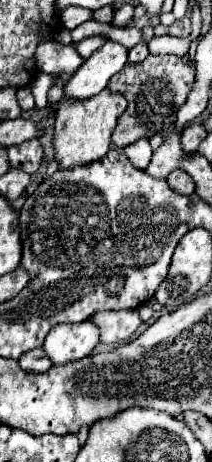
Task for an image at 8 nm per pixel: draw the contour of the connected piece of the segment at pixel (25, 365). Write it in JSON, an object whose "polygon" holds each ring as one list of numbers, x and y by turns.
{"polygon":[[42,348,30,350,30,352,22,354,22,358,18,360,18,364,20,364,22,370,26,370,26,372,46,372,46,370,52,368,52,362,48,360,48,356,44,354]]}

